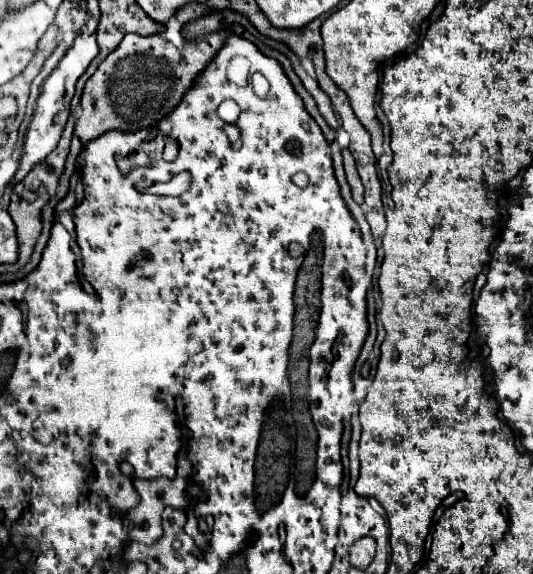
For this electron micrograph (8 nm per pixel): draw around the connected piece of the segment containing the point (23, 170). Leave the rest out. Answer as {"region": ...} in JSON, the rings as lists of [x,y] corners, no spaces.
{"region":[[[73,48],[69,50],[63,60],[57,64],[57,68],[53,70],[53,74],[45,80],[43,88],[41,88],[41,96],[37,100],[37,106],[35,106],[35,112],[33,112],[33,118],[31,118],[31,124],[29,124],[29,130],[27,130],[27,136],[25,136],[25,146],[23,146],[23,156],[21,156],[21,162],[19,162],[19,170],[13,178],[11,184],[17,184],[21,182],[29,170],[45,160],[45,156],[57,146],[59,138],[61,138],[61,132],[65,128],[65,122],[69,118],[69,106],[71,106],[71,98],[75,94],[75,84],[79,80],[79,76],[87,70],[87,66],[91,64],[91,60],[97,56],[99,52],[87,52],[87,50],[79,50],[79,48]]]}

